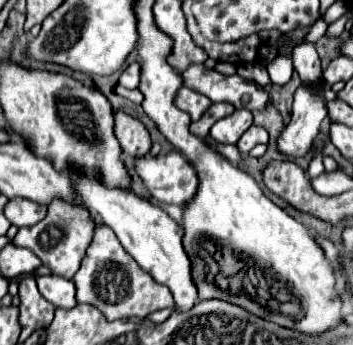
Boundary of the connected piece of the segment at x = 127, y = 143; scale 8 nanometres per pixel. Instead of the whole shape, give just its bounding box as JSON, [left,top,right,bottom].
[114,112,152,158]

